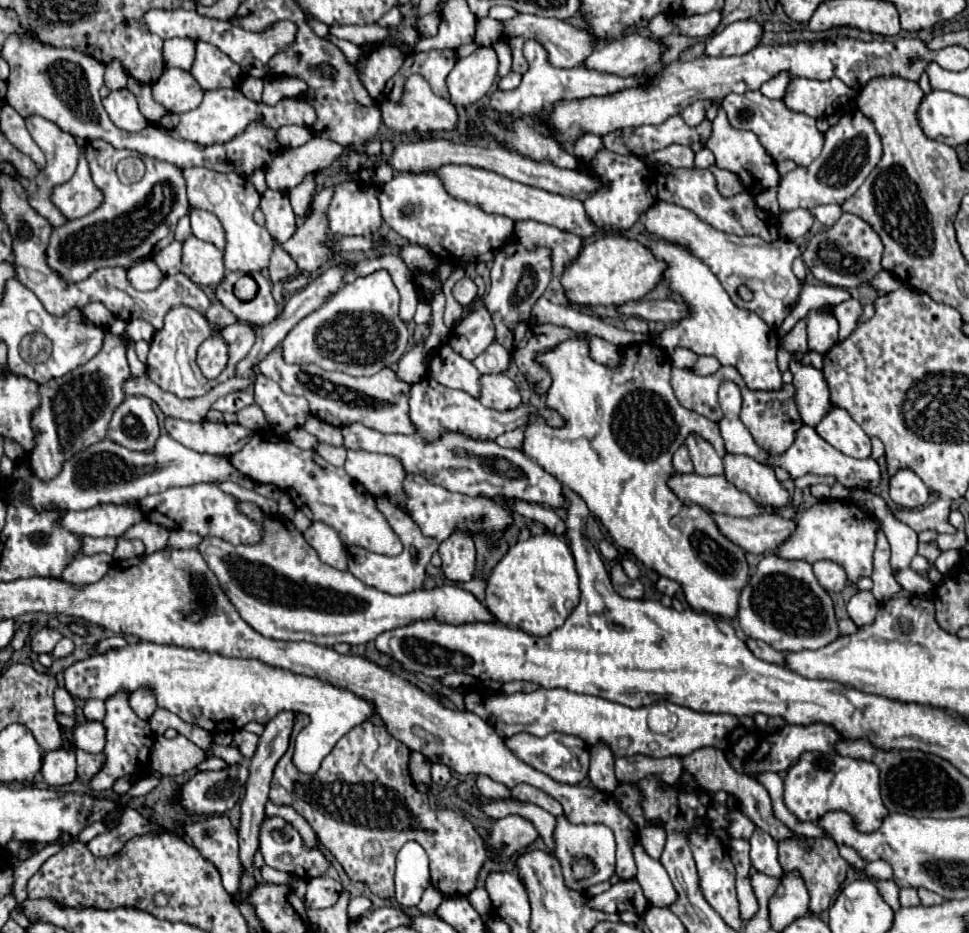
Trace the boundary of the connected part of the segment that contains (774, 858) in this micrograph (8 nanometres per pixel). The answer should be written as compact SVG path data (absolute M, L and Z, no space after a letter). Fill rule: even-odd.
M756 829L754 835L750 837L750 859L752 867L760 873L766 873L770 877L784 875L778 863L778 845L766 831Z

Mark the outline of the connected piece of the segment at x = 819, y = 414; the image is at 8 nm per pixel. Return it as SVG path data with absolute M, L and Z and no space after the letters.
M796 357L790 363L790 371L794 373L794 387L796 387L796 405L802 421L810 427L816 427L820 419L832 409L832 401L828 395L828 383L822 371L814 367L802 365Z

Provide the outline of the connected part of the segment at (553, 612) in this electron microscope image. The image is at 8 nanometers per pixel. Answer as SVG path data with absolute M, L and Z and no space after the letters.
M552 533L532 535L518 541L492 569L486 587L486 607L494 617L510 627L518 627L530 635L548 635L568 619L578 607L580 589L574 557L566 541Z

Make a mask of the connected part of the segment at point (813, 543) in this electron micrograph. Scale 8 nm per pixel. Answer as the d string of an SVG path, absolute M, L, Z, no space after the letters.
M822 501L814 503L798 517L796 531L776 549L776 555L784 559L804 559L808 563L816 563L820 559L836 561L846 569L848 581L856 583L860 577L872 575L876 531L880 531L880 521L868 511L864 513L860 505L852 501Z

